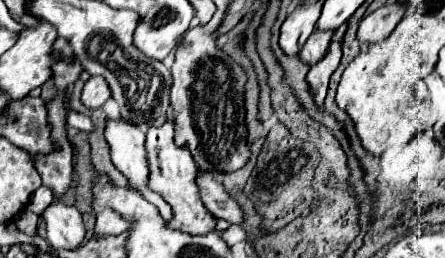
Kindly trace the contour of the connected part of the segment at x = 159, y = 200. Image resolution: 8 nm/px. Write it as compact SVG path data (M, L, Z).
M110 120L106 126L106 140L112 150L112 164L120 170L130 188L136 188L144 198L154 204L164 216L164 220L172 218L170 204L158 194L148 188L148 162L146 162L146 148L144 148L144 132L130 122L124 120Z

